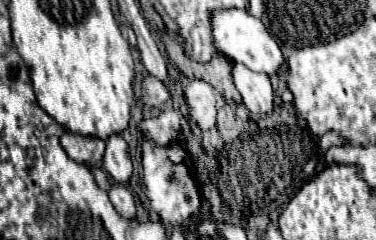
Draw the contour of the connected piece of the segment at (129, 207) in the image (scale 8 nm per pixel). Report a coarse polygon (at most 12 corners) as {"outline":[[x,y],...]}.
{"outline":[[112,184],[108,192],[114,208],[124,218],[136,218],[130,190]]}

